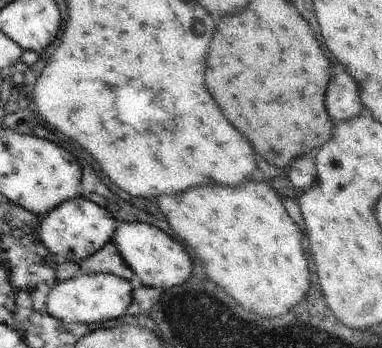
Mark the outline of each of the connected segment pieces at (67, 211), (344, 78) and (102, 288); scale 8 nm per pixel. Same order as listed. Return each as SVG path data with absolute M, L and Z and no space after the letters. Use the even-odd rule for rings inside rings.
M80 193L41 217L39 234L46 248L61 260L79 263L98 252L110 241L120 223L106 208L90 201Z
M340 72L330 80L326 94L326 110L336 122L354 118L364 110L358 96L358 84L348 72Z
M104 273L79 275L56 283L47 296L46 312L66 323L100 324L124 316L132 304L133 294L130 281L119 276Z

